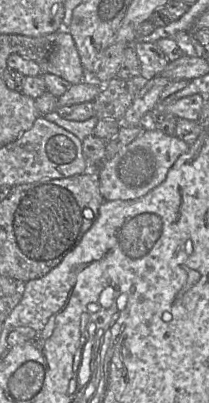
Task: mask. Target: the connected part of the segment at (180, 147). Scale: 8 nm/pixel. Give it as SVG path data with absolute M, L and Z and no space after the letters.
M145 124L145 130L113 157L93 167L99 180L99 190L104 201L135 200L159 186L176 160L190 148L183 140L168 136Z

